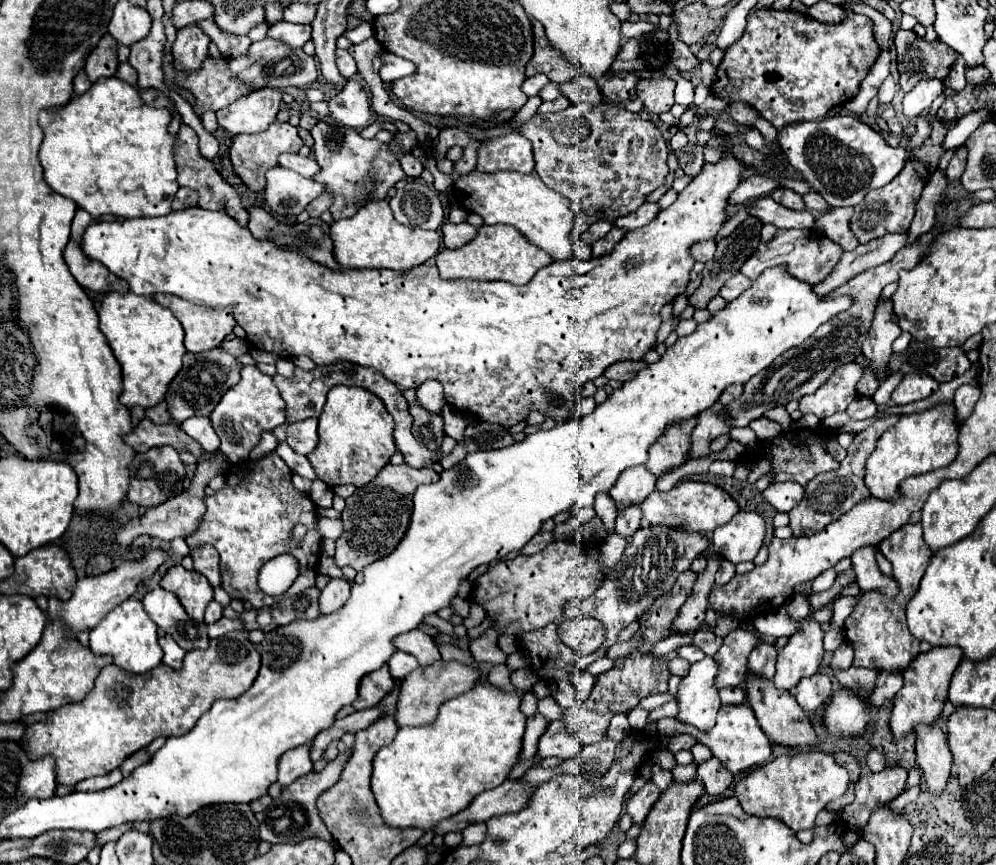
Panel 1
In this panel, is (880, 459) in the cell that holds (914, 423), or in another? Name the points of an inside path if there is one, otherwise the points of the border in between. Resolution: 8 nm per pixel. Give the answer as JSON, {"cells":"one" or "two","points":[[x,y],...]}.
{"cells":"one","points":[[903,447]]}

